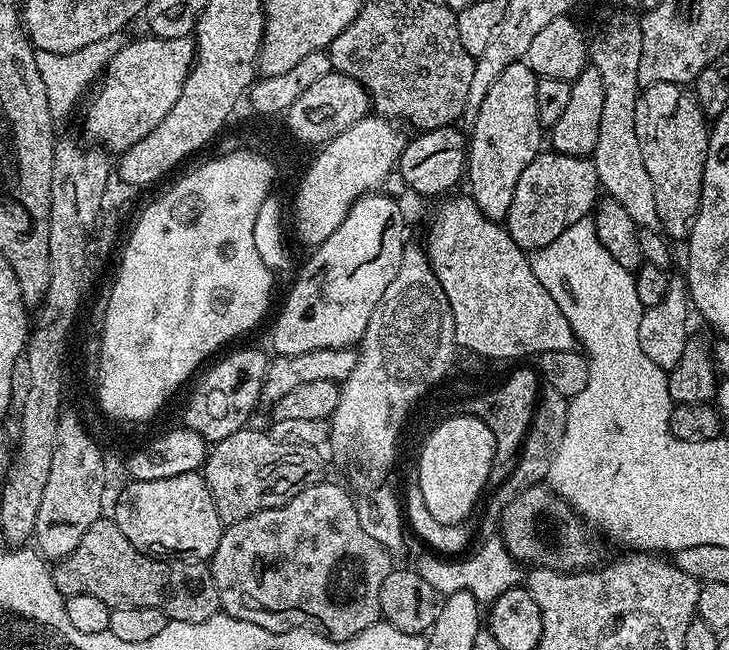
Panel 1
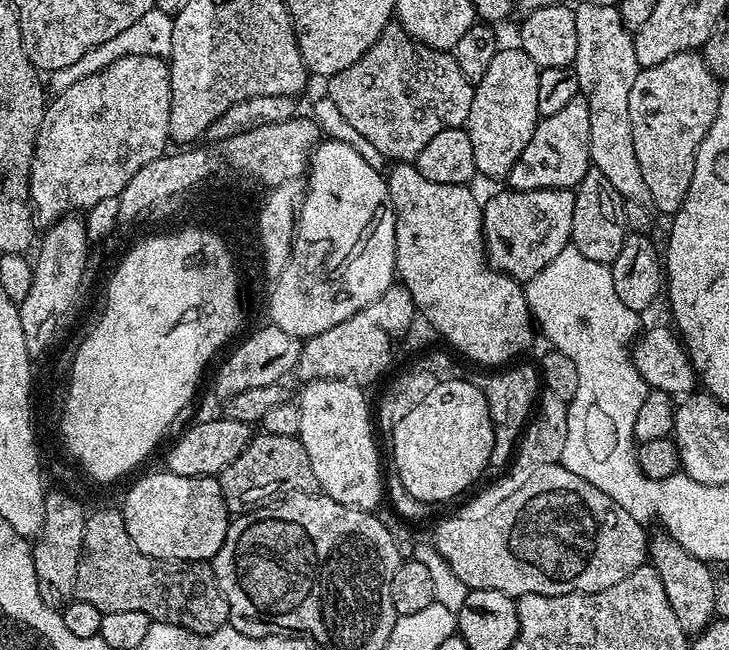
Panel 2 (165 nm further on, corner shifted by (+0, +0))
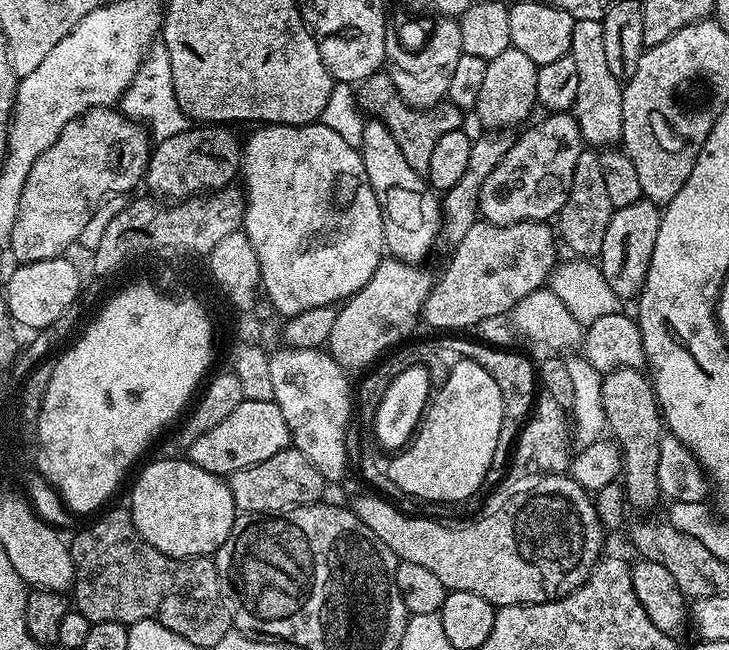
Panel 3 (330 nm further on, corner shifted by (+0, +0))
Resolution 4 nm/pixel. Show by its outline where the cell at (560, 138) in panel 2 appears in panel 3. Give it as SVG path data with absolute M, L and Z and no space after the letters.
M557 112L543 118L545 120L537 124L529 123L523 129L525 132L513 139L510 150L506 150L506 158L502 158L502 162L494 166L490 178L482 182L480 216L487 223L513 224L527 220L548 222L559 217L570 194L570 182L574 182L578 154L585 151L586 145L575 115Z

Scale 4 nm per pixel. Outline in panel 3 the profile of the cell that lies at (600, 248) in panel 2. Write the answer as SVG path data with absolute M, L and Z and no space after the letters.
M585 150L578 154L578 166L574 166L574 182L570 182L570 194L562 206L558 217L558 236L576 258L596 258L602 250L602 242L606 238L606 226L610 226L610 218L614 209L610 202L606 182L602 179L602 162L600 152Z

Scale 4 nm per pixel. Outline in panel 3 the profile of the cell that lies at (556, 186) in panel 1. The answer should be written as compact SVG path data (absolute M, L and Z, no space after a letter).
M527 220L513 224L489 224L477 222L466 230L462 242L454 246L452 257L444 268L444 273L433 283L430 294L424 303L422 320L432 328L468 328L471 324L480 324L483 320L492 320L495 316L511 313L522 298L541 291L549 283L558 263L556 257L558 236L551 223L542 220Z

